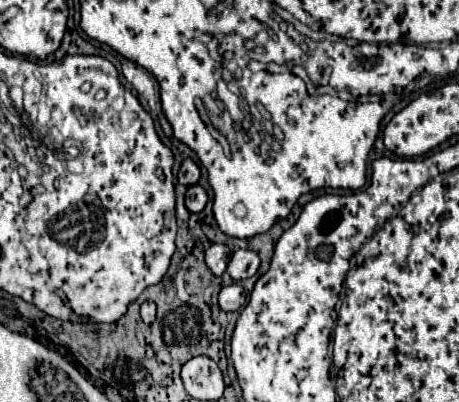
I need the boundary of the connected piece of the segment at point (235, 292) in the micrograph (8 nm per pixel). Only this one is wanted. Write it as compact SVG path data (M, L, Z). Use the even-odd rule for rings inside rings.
M233 283L229 287L223 287L219 293L219 307L223 311L237 311L245 305L245 291L241 285Z

